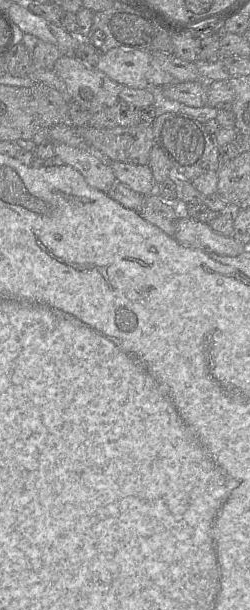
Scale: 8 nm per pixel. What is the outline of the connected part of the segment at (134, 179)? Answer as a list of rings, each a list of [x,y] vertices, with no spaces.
[[[111,162],[116,182],[121,182],[141,195],[155,193],[157,183],[149,165],[134,165],[124,162]]]

